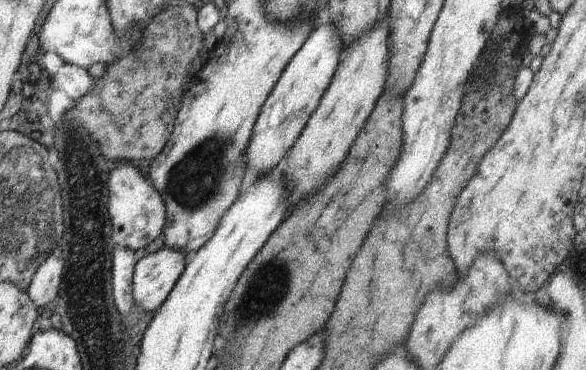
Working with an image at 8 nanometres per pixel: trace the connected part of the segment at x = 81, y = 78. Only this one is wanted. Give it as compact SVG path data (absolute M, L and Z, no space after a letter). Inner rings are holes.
M64 63L57 72L50 76L50 86L53 90L62 90L72 100L89 93L93 80L86 68L80 68L70 63Z

